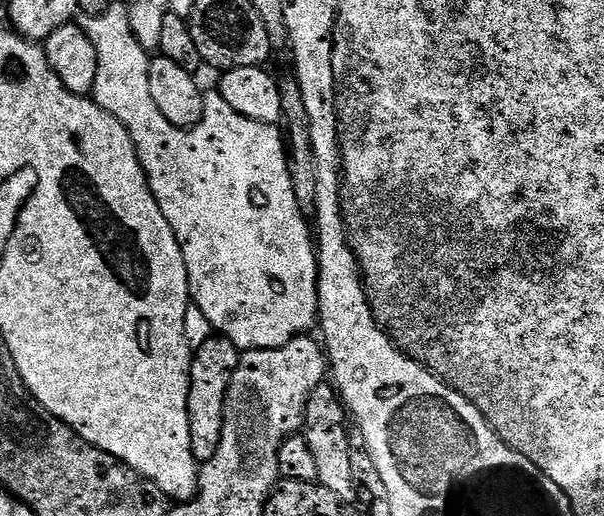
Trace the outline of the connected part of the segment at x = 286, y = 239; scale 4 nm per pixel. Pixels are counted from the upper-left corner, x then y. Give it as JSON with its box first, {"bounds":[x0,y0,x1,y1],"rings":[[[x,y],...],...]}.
{"bounds":[83,16,319,352],"rings":[[[102,16],[100,18],[85,18],[83,22],[85,35],[93,41],[95,52],[99,56],[99,72],[95,76],[91,97],[111,116],[115,116],[115,120],[119,120],[119,124],[123,124],[123,128],[129,130],[129,135],[141,161],[141,167],[149,181],[151,192],[155,196],[159,208],[163,208],[163,216],[167,216],[167,224],[171,224],[171,228],[175,232],[175,240],[179,240],[179,248],[183,252],[183,264],[187,264],[189,297],[196,313],[198,310],[217,329],[214,331],[220,337],[231,340],[242,352],[246,350],[274,350],[287,344],[292,338],[302,337],[306,332],[312,331],[309,329],[312,326],[314,329],[319,318],[317,312],[317,251],[310,223],[299,208],[295,198],[295,188],[291,188],[287,143],[282,131],[276,125],[268,122],[256,122],[239,112],[235,112],[235,108],[231,108],[231,104],[227,104],[227,100],[223,100],[223,96],[219,92],[205,94],[205,111],[200,124],[189,130],[178,130],[175,124],[171,124],[171,120],[167,120],[167,116],[163,115],[163,112],[156,106],[155,100],[152,99],[151,60],[148,57],[125,58],[124,48],[113,46],[113,22],[111,19],[112,17]]]}

